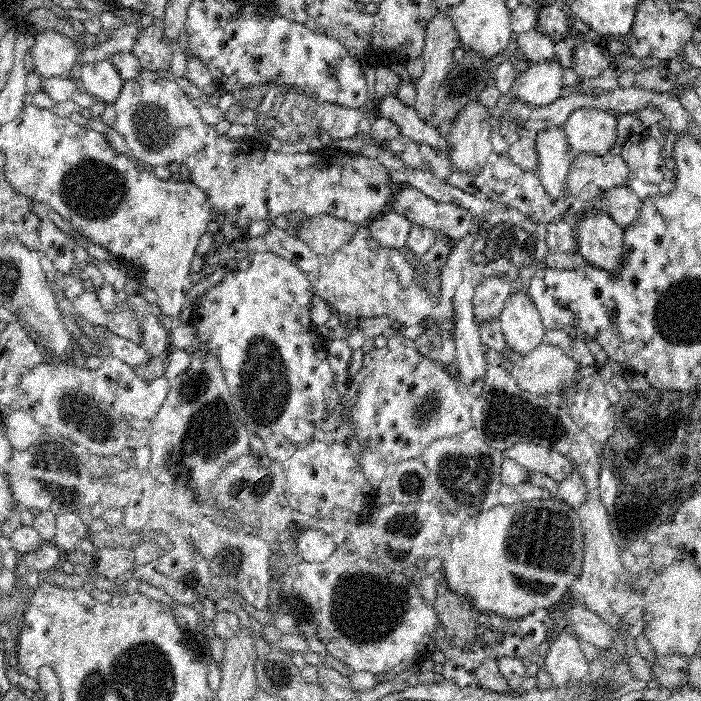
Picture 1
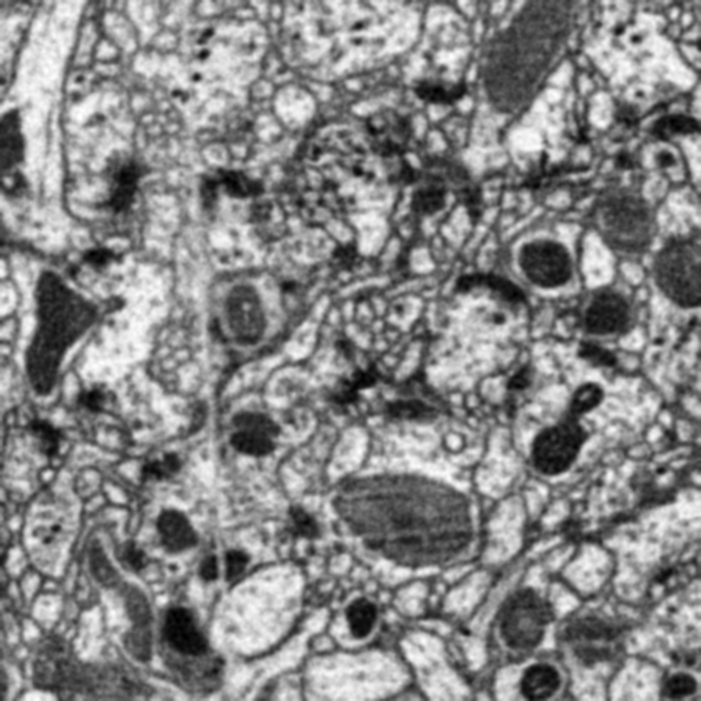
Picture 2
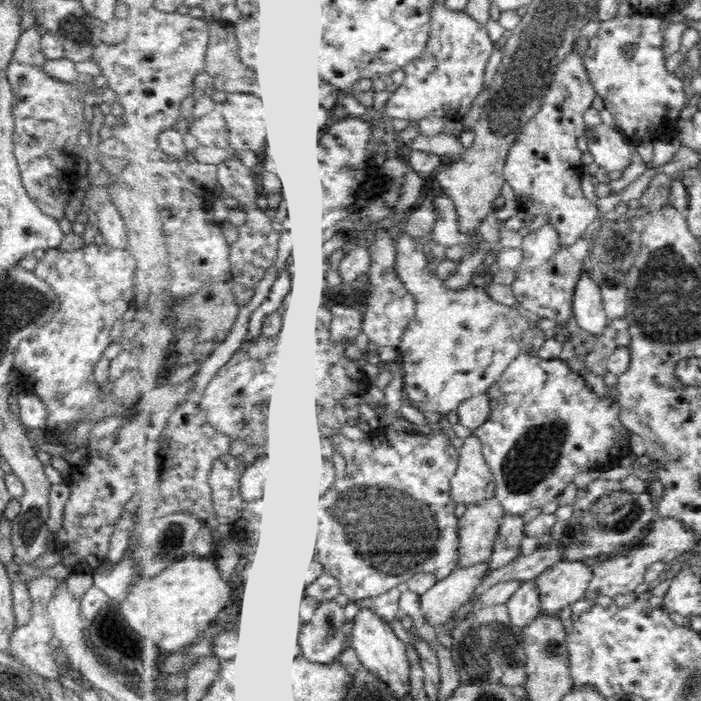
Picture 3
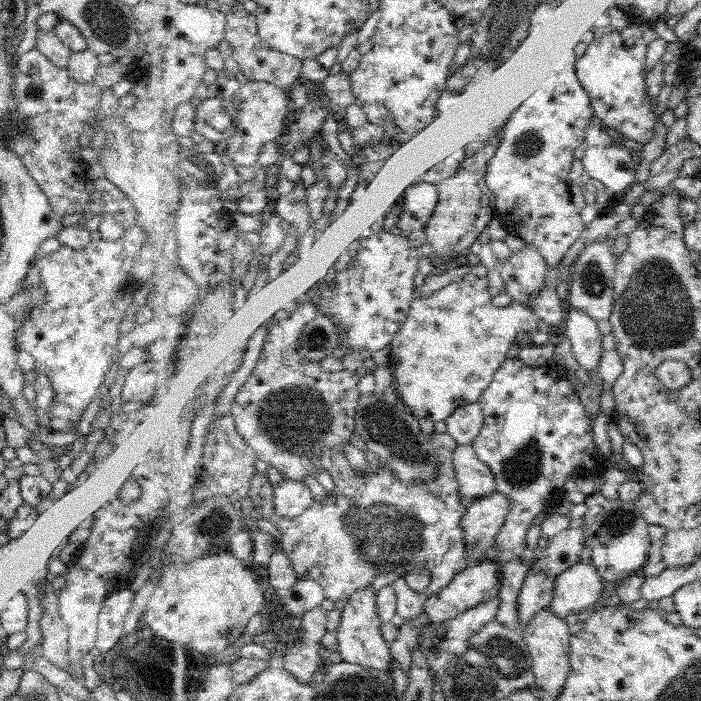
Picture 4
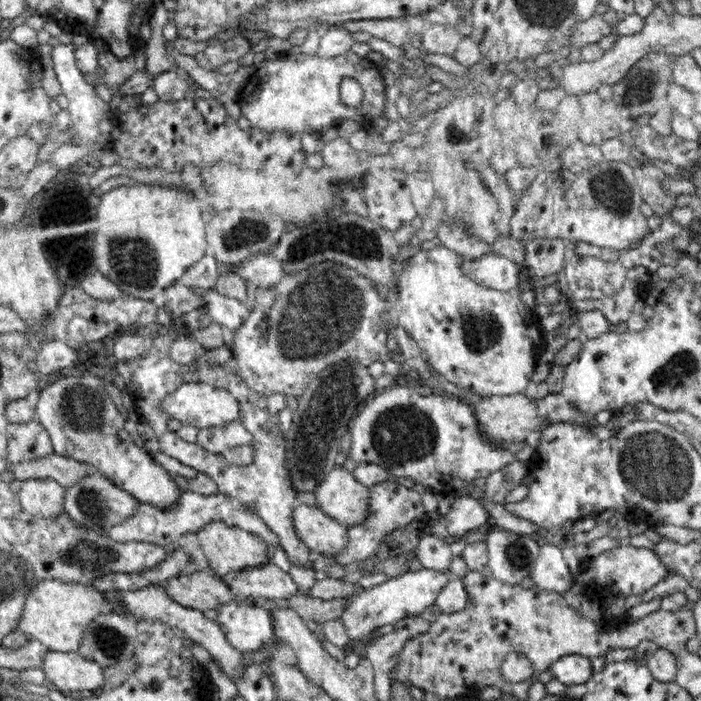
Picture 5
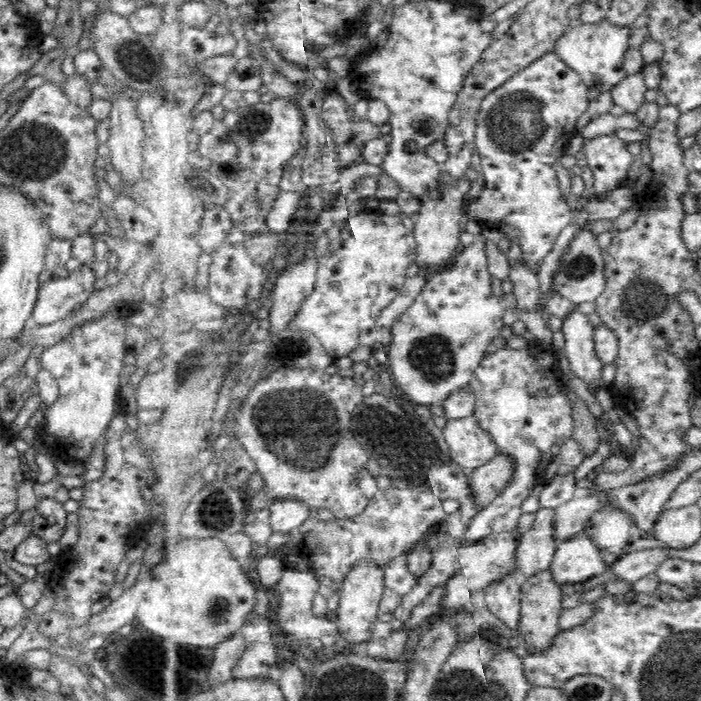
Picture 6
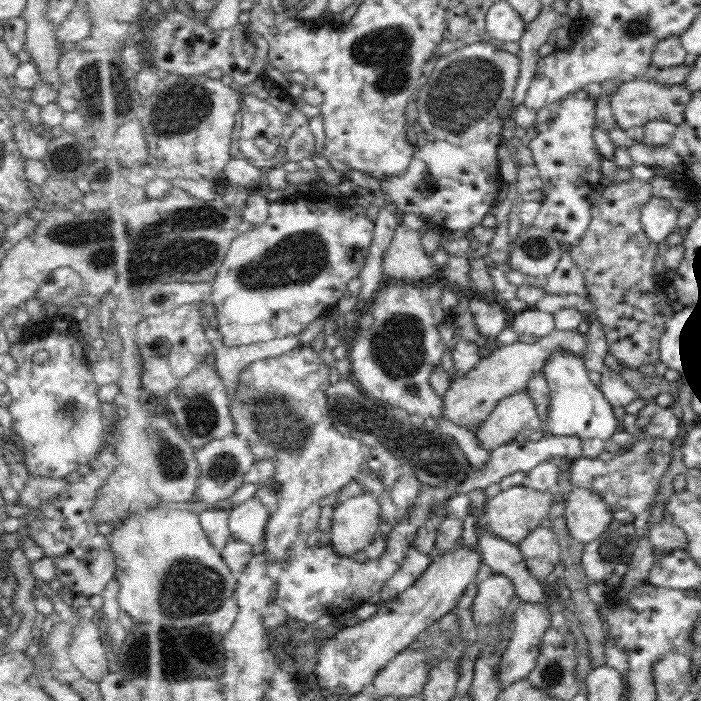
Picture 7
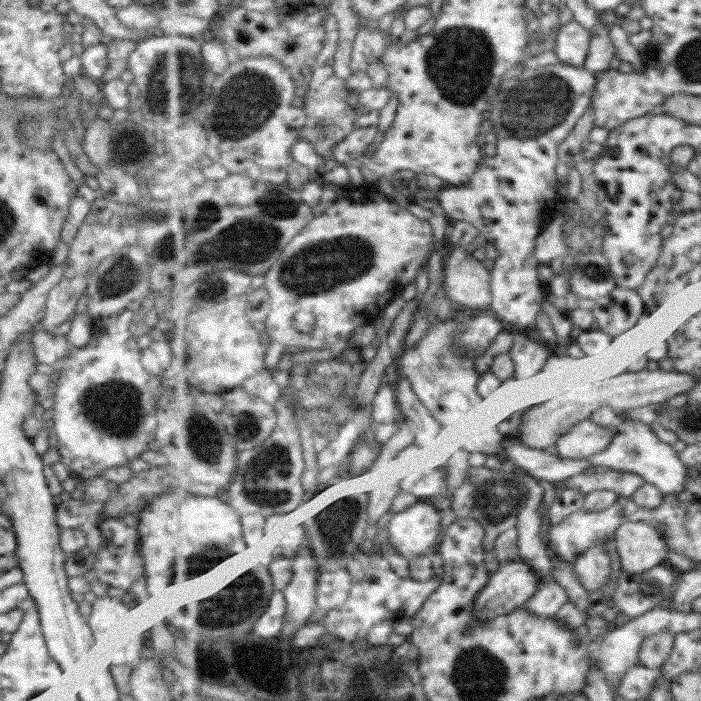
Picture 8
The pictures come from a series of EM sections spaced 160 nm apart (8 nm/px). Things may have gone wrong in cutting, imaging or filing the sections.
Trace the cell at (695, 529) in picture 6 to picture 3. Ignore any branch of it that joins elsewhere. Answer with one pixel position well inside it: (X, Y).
(668, 538)

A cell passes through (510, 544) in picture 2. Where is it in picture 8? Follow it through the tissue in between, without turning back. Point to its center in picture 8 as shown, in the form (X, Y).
(588, 439)

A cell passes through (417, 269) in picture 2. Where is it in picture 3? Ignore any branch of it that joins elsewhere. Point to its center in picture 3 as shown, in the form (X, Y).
(462, 343)

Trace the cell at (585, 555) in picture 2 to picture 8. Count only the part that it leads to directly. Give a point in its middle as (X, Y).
(640, 547)

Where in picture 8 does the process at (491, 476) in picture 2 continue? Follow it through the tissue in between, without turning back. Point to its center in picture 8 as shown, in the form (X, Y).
(575, 400)

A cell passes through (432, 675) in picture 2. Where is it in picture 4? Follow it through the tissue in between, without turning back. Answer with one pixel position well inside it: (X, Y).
(360, 640)

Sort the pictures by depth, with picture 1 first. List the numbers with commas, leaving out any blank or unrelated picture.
1, 8, 7, 5, 6, 4, 3, 2

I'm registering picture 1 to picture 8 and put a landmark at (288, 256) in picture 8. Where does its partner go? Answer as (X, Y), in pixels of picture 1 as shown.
(247, 405)

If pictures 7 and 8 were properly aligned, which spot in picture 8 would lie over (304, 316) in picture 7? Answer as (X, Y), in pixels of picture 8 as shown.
(353, 318)

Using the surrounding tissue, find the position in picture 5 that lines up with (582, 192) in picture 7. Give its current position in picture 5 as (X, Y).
(579, 597)

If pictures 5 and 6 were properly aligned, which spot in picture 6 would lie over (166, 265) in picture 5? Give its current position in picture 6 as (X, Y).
(225, 575)

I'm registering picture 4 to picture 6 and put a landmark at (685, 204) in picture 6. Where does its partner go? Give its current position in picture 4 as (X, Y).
(694, 221)

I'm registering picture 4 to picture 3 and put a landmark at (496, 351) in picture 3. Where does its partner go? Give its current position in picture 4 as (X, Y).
(482, 357)

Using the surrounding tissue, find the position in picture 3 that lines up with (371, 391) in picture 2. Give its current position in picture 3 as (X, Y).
(350, 401)

